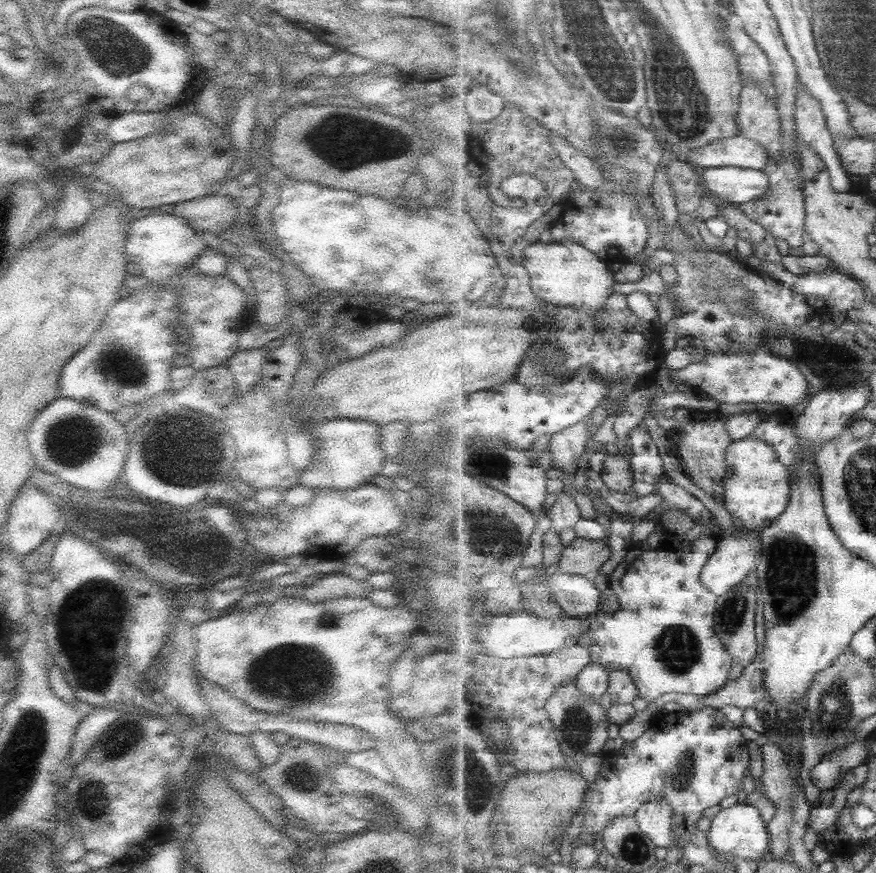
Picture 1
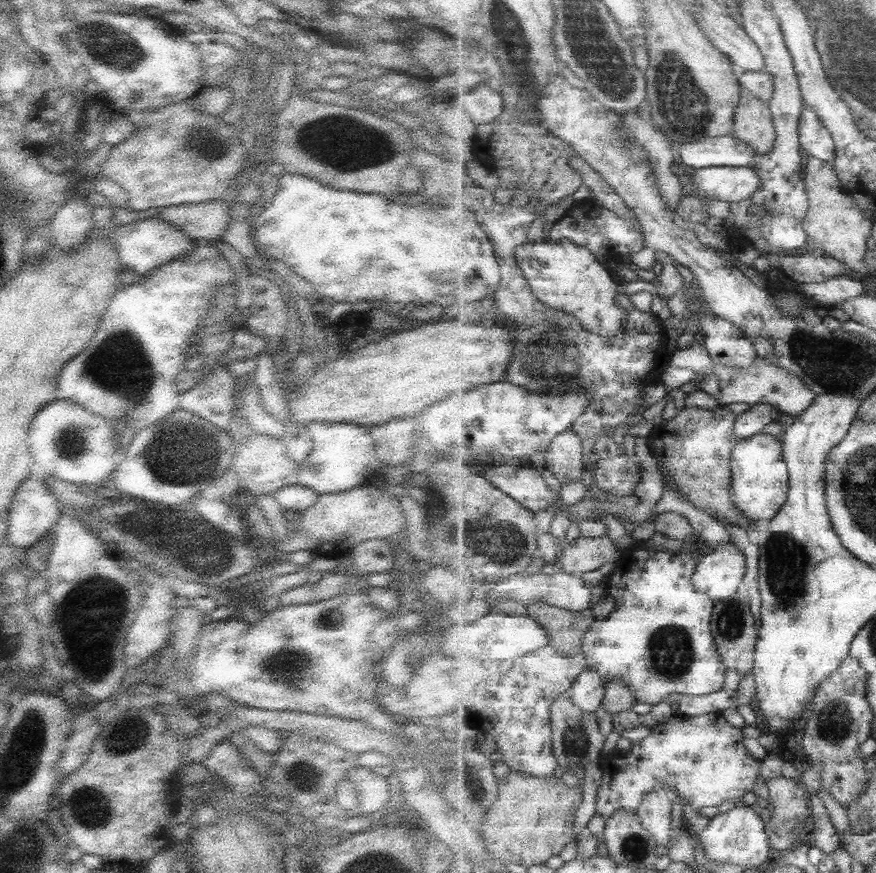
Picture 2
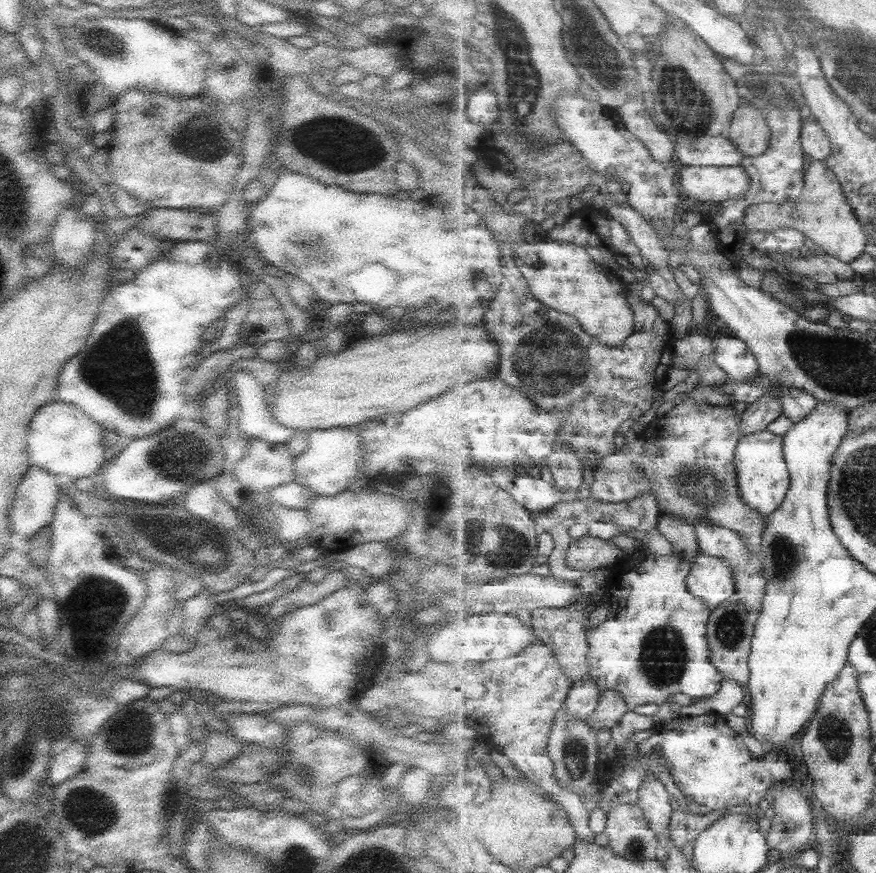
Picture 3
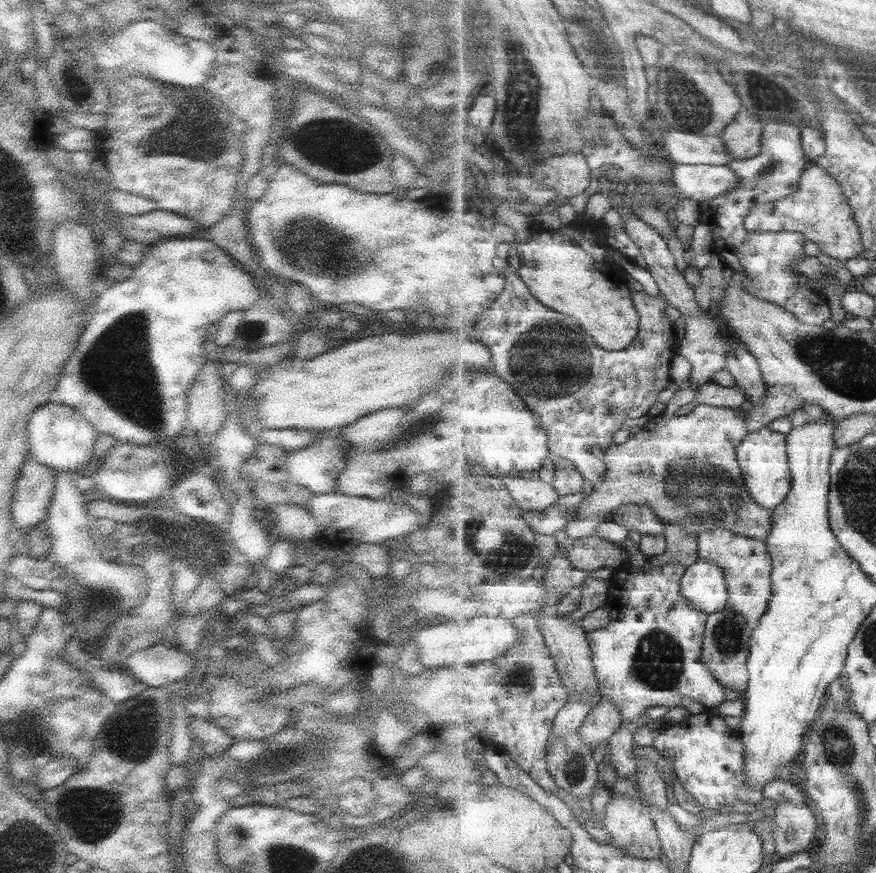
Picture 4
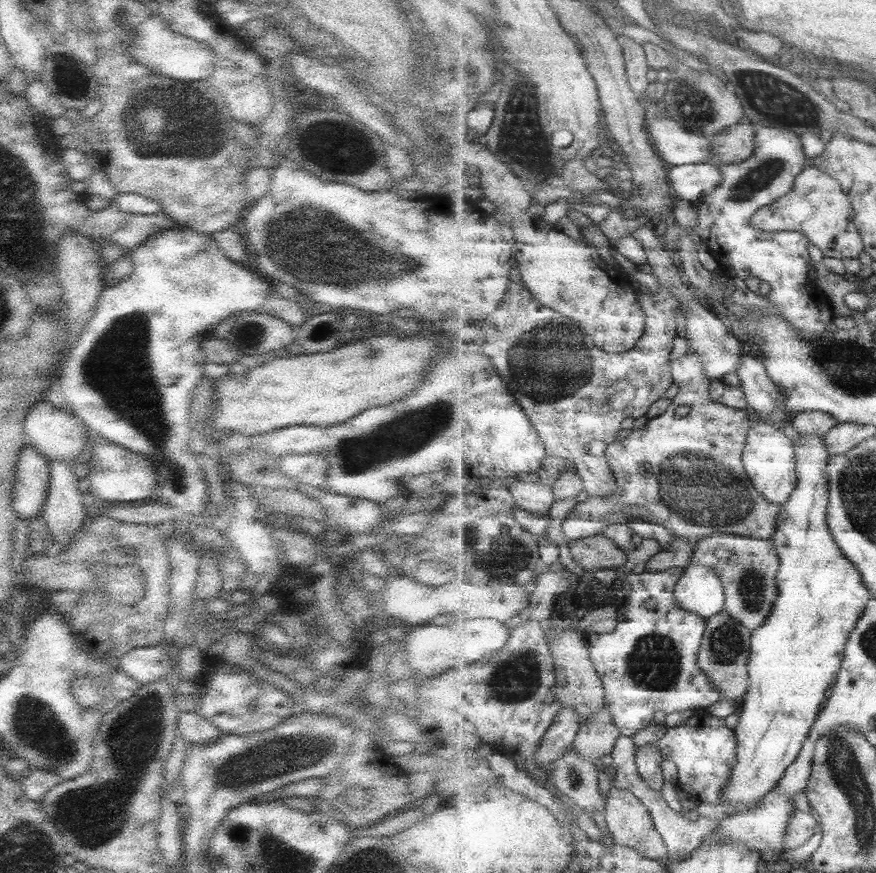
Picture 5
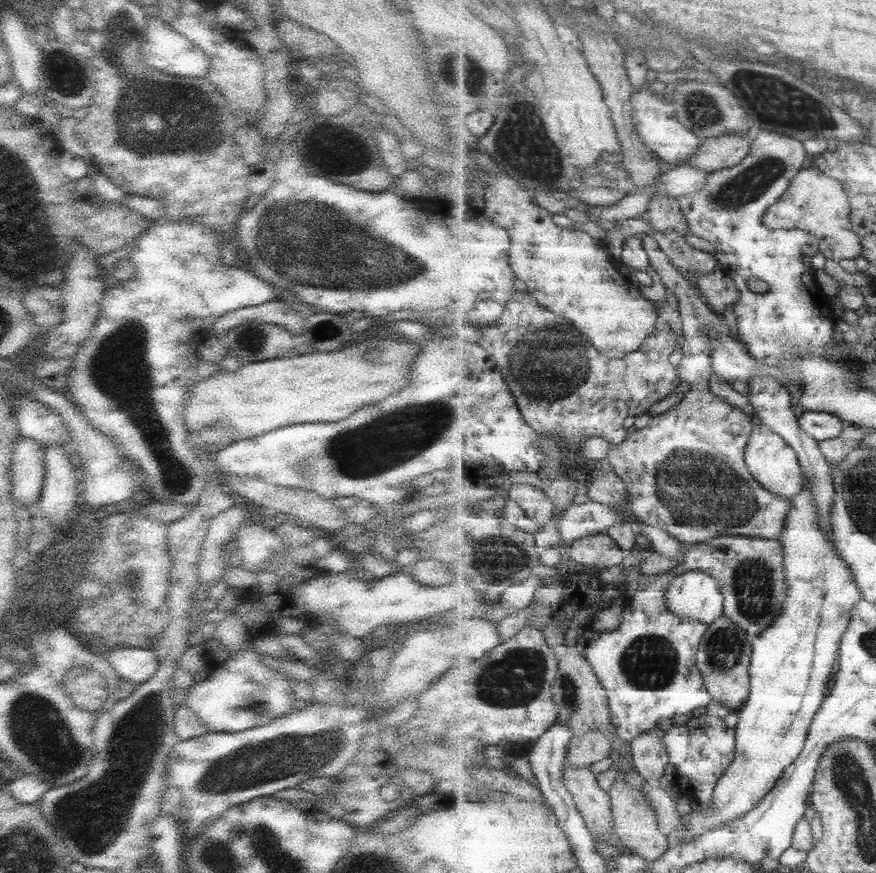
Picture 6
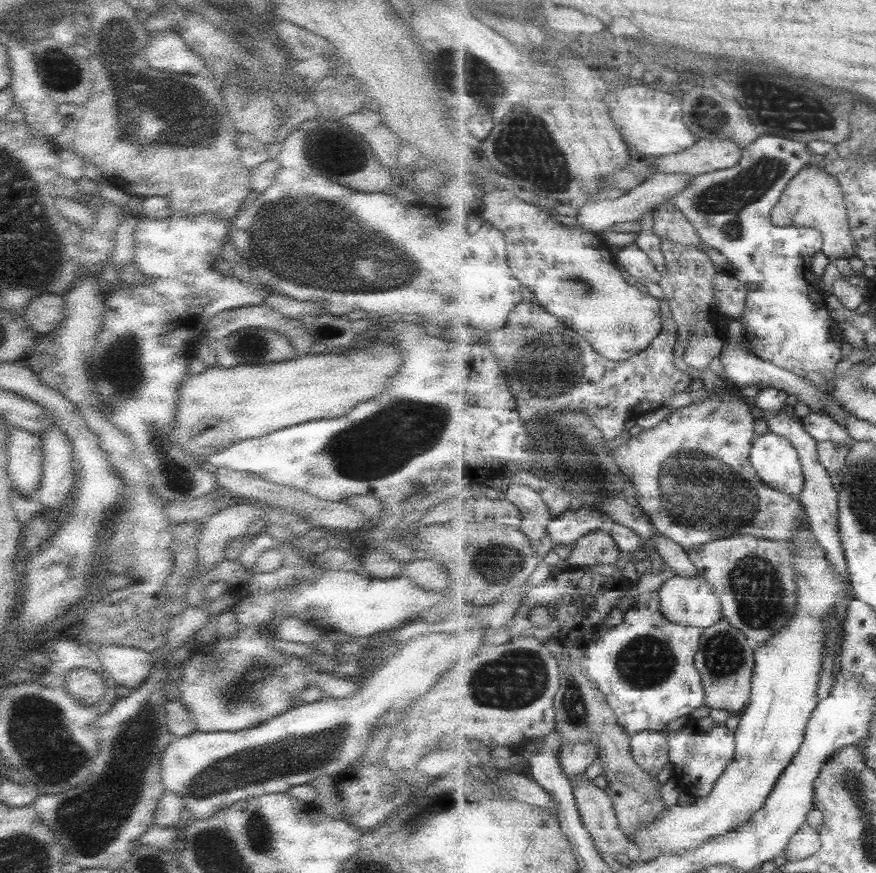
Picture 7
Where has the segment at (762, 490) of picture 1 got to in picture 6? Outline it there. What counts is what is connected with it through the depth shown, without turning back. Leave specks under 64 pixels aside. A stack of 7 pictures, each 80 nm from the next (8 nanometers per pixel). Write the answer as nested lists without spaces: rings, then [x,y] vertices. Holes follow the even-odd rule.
[[[763,423],[753,427],[746,446],[745,458],[750,473],[769,492],[792,500],[804,489],[806,475],[800,465],[800,457],[796,450],[780,434]]]

